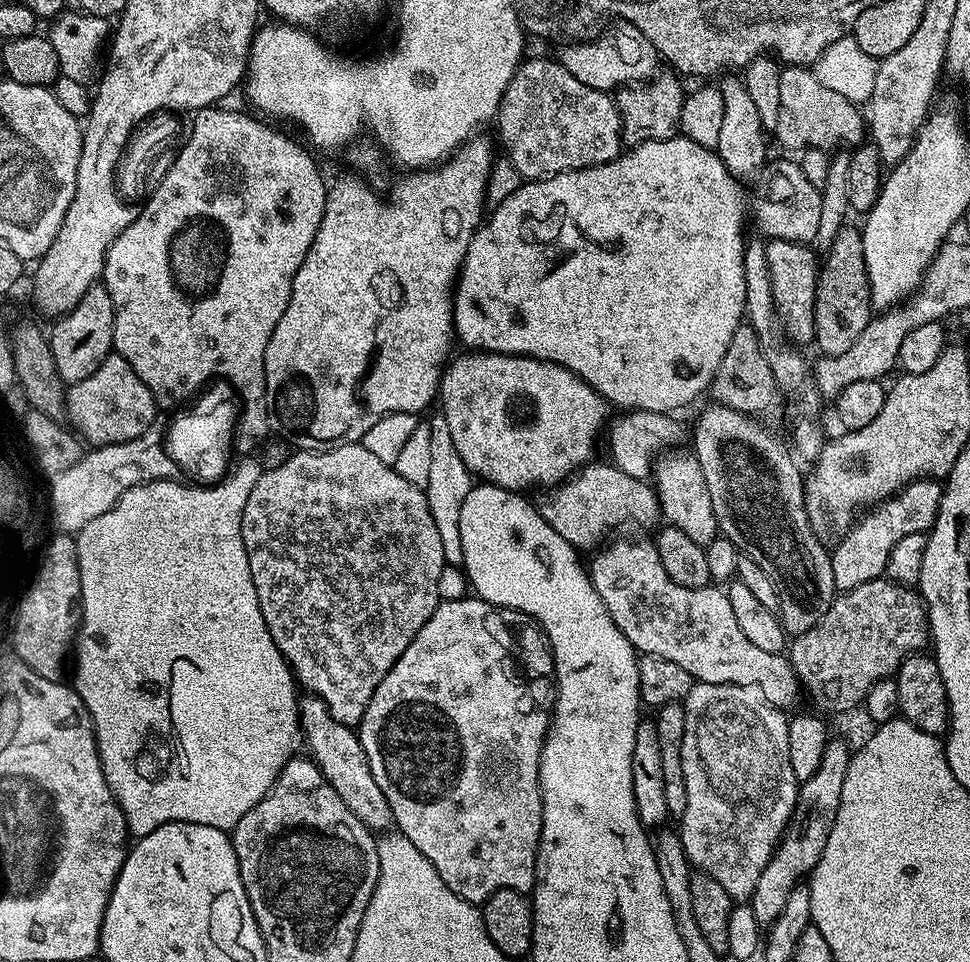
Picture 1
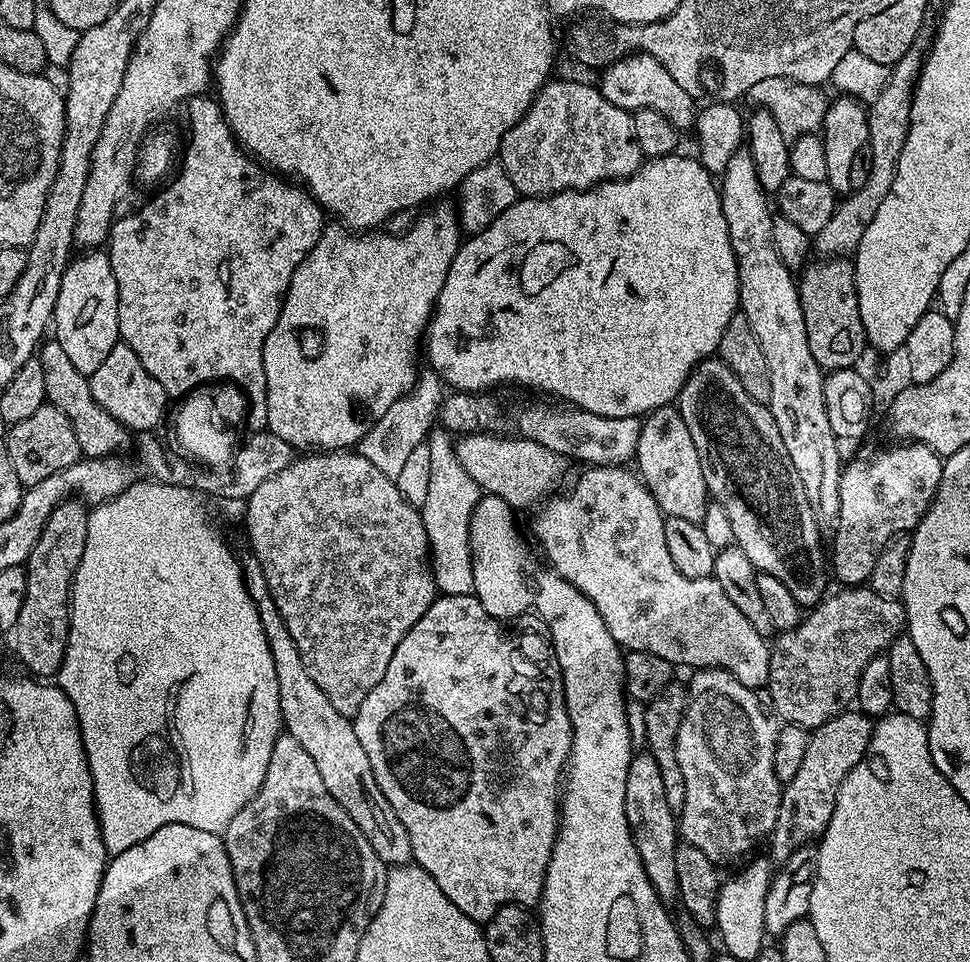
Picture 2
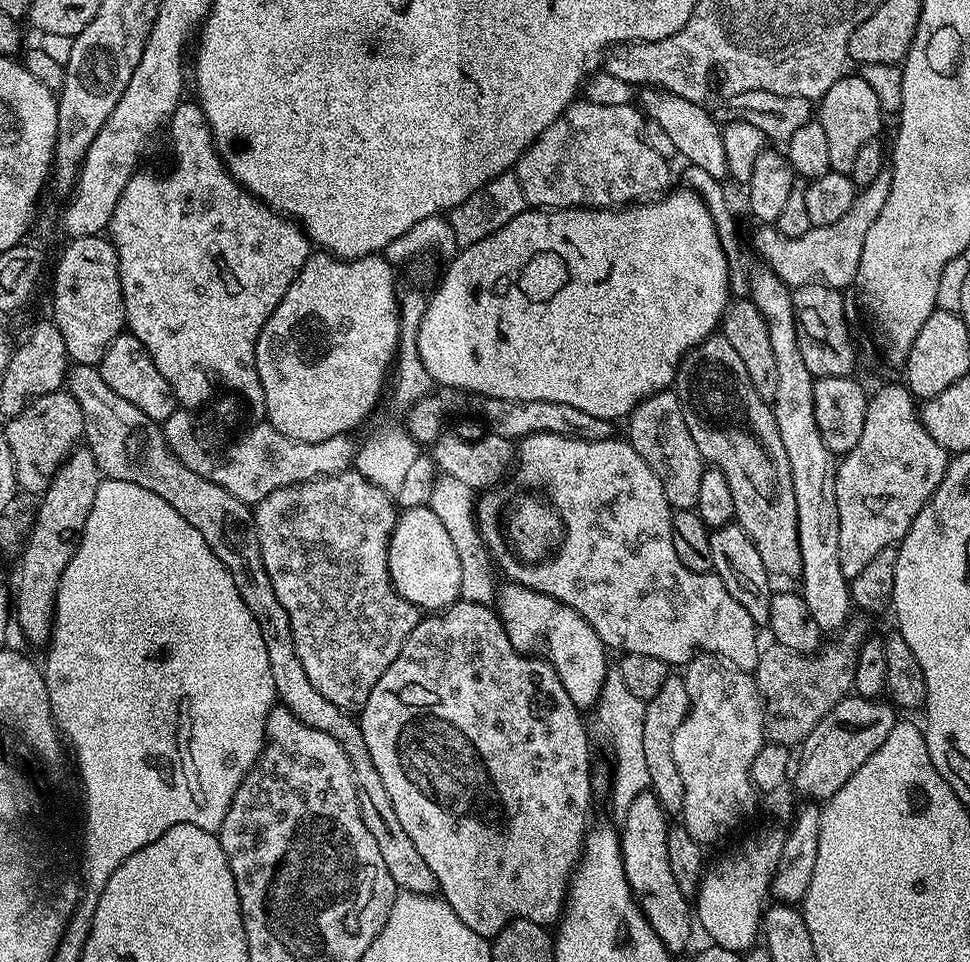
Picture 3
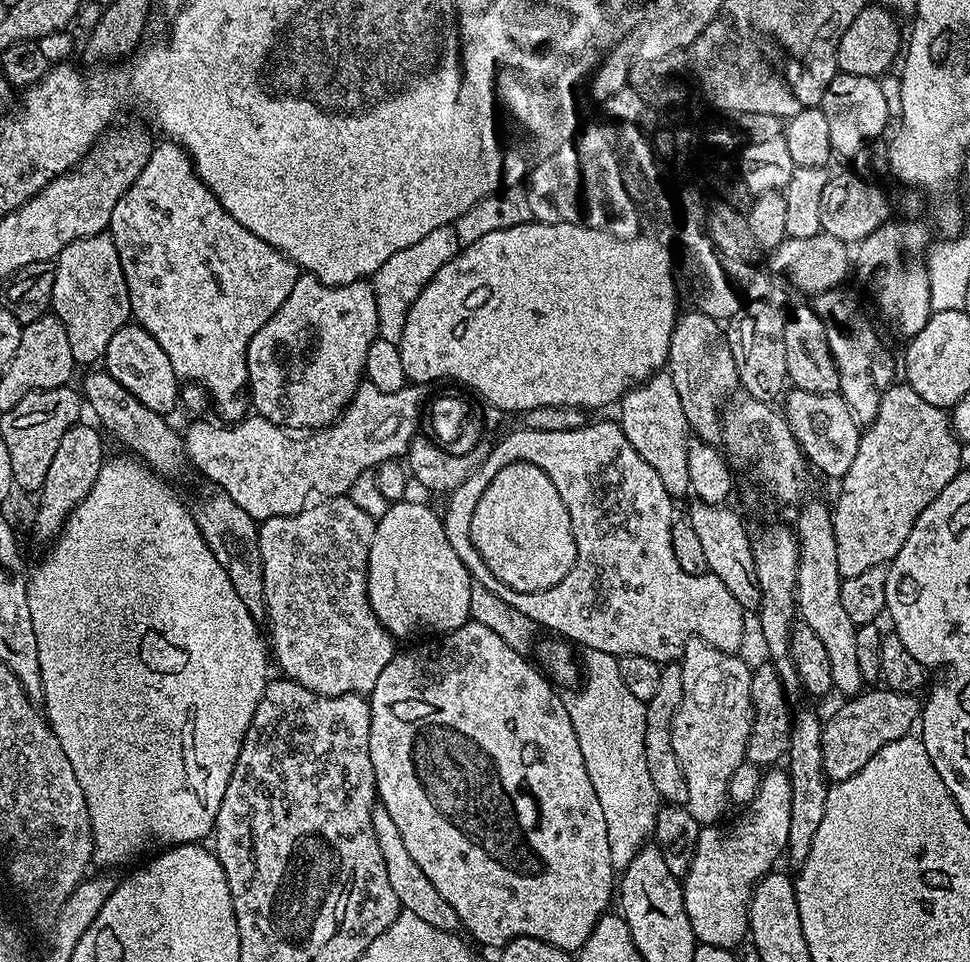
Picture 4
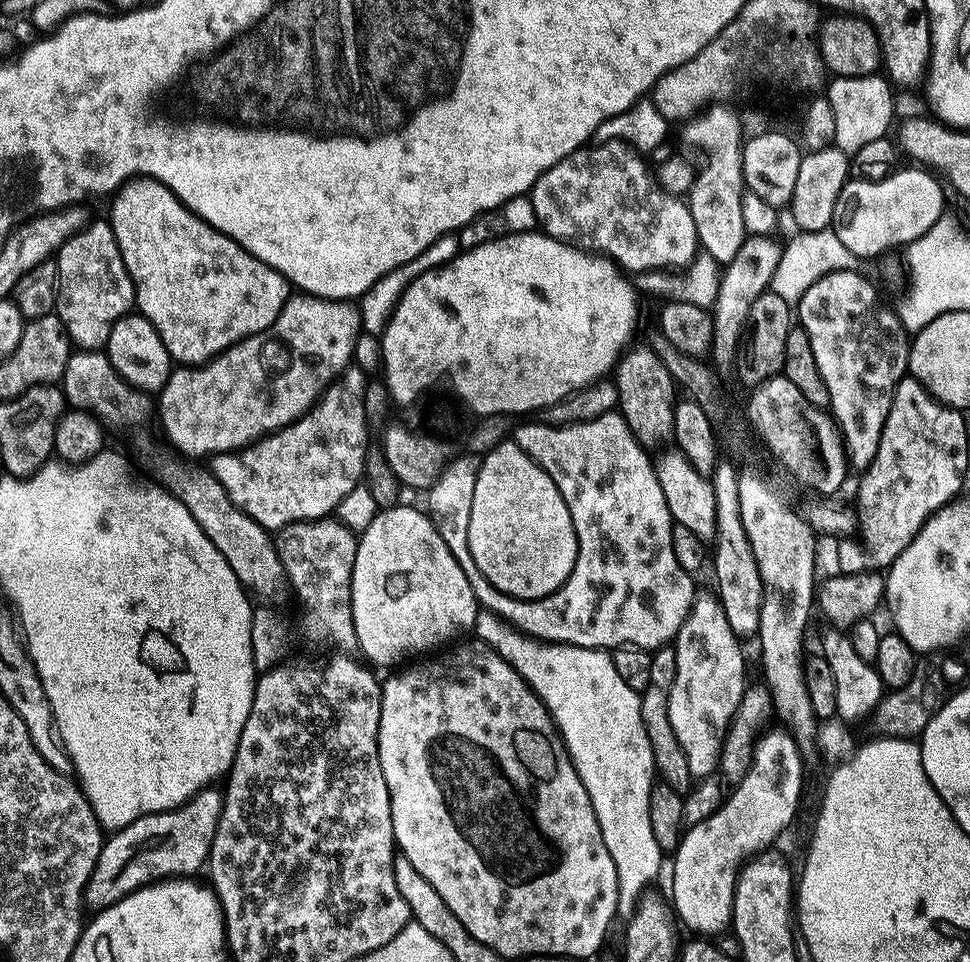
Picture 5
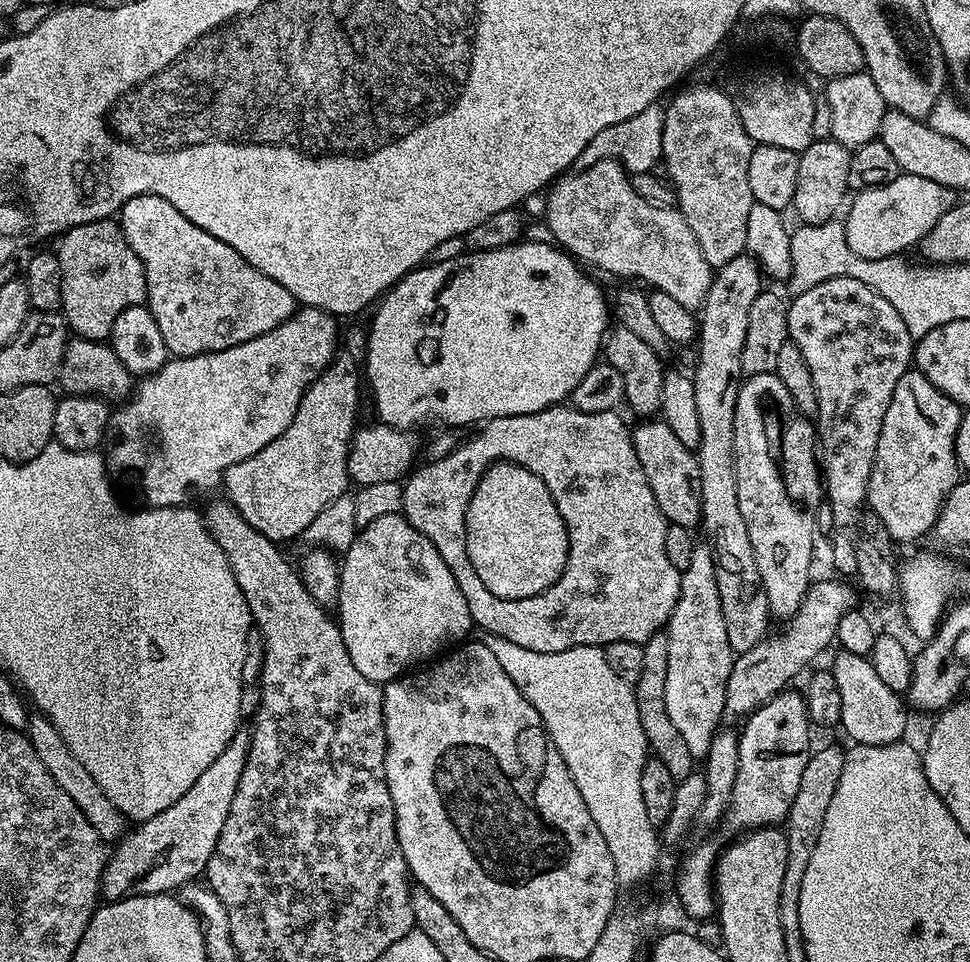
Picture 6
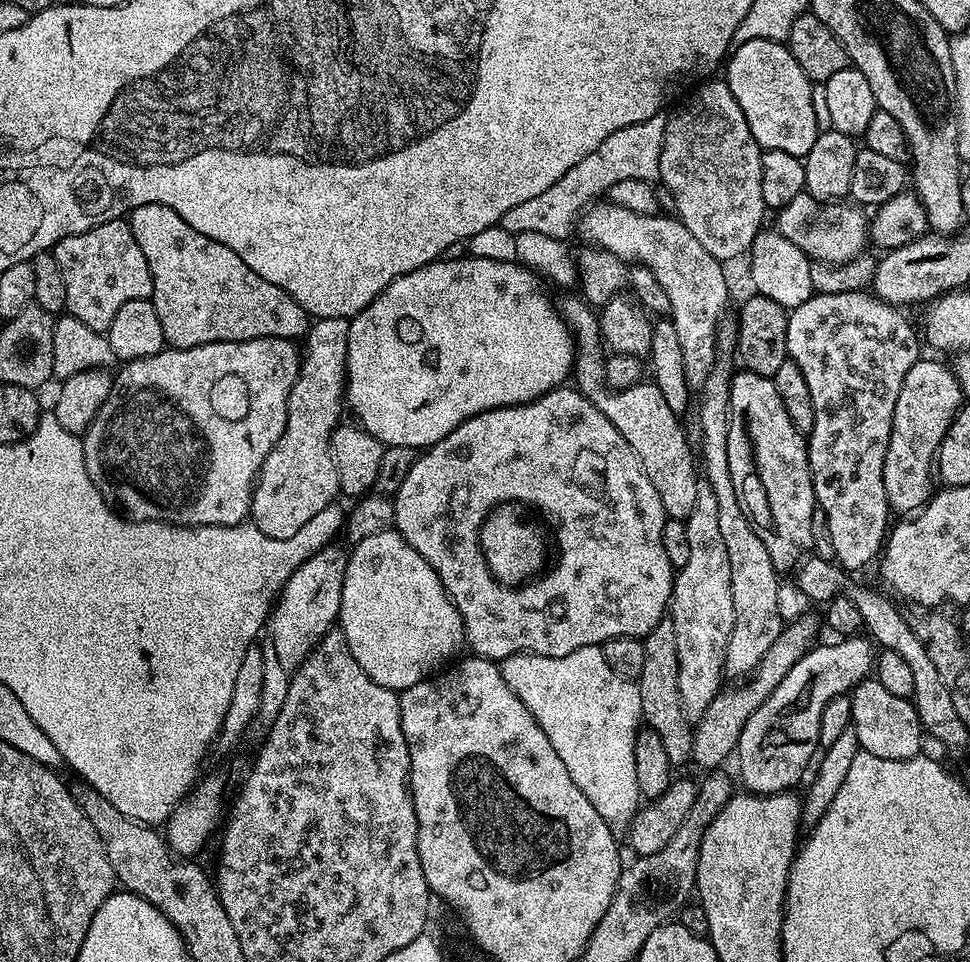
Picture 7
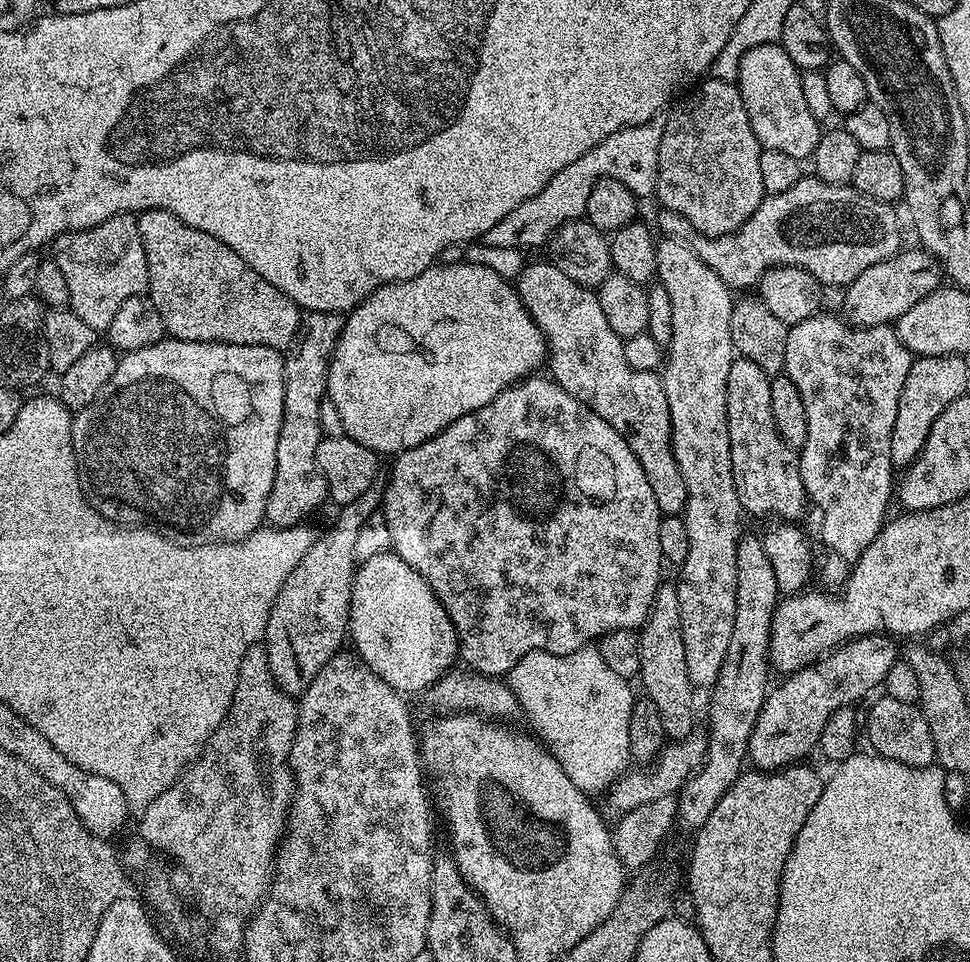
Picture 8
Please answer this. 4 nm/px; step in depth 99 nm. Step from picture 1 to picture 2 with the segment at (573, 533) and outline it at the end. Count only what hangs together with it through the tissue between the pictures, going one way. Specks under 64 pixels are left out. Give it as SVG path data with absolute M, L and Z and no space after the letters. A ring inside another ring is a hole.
M487 432L461 435L456 440L458 460L466 466L466 474L478 482L481 493L502 498L513 510L535 509L561 491L560 483L568 472L569 457L546 450L546 446L538 442L504 435Z

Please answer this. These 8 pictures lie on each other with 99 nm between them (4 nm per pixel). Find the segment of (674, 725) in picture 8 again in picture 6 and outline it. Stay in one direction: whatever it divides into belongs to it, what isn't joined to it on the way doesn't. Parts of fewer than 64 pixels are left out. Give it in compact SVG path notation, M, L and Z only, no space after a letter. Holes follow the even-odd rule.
M661 630L654 633L644 643L642 654L642 678L634 685L636 701L638 702L638 718L642 718L642 730L648 739L651 755L660 760L666 770L679 782L689 776L694 770L694 758L682 734L678 734L674 722L670 722L670 714L666 714L666 662L670 655L667 631Z

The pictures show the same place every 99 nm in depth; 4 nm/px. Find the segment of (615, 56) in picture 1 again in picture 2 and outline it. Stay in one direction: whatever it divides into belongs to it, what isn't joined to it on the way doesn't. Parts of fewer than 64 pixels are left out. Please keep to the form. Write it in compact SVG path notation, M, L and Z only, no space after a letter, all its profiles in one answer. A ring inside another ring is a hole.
M633 52L615 60L609 68L599 73L598 87L606 102L614 102L614 106L625 108L627 112L649 108L666 117L677 130L691 129L696 123L697 101L686 94L678 82L674 82L674 77L668 73L666 66L662 66L662 62L658 62L658 58L645 52Z

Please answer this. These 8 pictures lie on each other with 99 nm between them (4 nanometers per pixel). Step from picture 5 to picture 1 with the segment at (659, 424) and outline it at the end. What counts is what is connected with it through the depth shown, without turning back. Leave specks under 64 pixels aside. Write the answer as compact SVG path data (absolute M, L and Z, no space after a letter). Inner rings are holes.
M684 450L665 451L654 464L654 487L660 502L660 515L671 527L682 530L682 534L689 536L693 542L707 546L718 535L714 502L710 502L706 474L702 474L702 466L696 461L695 455L688 450L680 451Z

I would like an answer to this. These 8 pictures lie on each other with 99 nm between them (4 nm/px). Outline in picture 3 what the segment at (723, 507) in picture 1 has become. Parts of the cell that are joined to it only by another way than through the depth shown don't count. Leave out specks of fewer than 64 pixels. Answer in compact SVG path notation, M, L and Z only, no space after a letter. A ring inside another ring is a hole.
M710 335L698 347L690 349L676 370L674 391L682 406L682 418L686 418L686 430L690 430L690 438L694 438L694 446L698 446L698 454L702 454L702 458L711 467L722 470L722 474L726 476L726 483L730 486L730 494L734 498L735 523L739 524L742 530L746 530L746 534L752 539L754 546L758 546L758 555L762 557L766 570L769 574L776 575L777 572L780 576L799 577L802 570L802 550L798 544L798 502L794 502L794 482L790 478L790 458L786 458L786 446L782 446L782 434L778 434L771 403L761 398L758 390L754 390L754 386L750 382L750 374L746 374L746 366L742 363L742 358L738 358L734 346L730 346L730 342L726 342L724 335Z

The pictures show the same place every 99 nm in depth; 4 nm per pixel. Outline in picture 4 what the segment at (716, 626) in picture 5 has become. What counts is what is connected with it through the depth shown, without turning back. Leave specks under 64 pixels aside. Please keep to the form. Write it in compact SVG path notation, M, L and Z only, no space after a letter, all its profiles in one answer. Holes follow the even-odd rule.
M693 638L688 641L684 648L684 655L680 657L678 663L682 670L682 706L678 706L676 717L672 723L672 737L674 738L674 754L678 754L678 762L682 766L682 774L686 774L686 790L688 791L688 802L686 807L690 810L690 814L694 814L694 818L701 826L712 826L717 823L716 820L724 812L724 807L729 807L728 787L730 786L730 778L734 774L734 770L738 770L738 766L745 763L748 755L748 739L750 738L750 730L752 729L752 695L750 694L750 686L752 685L753 669L747 668L740 661L739 655L723 652L708 644L699 638Z

